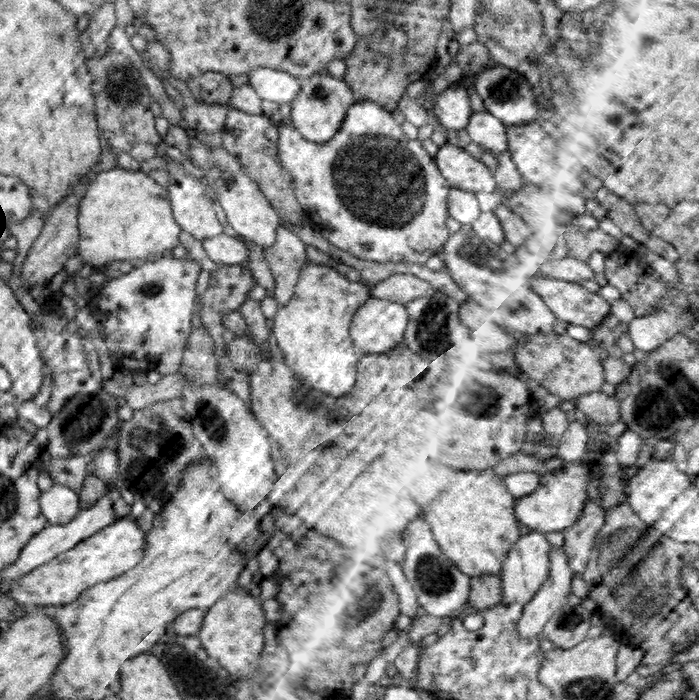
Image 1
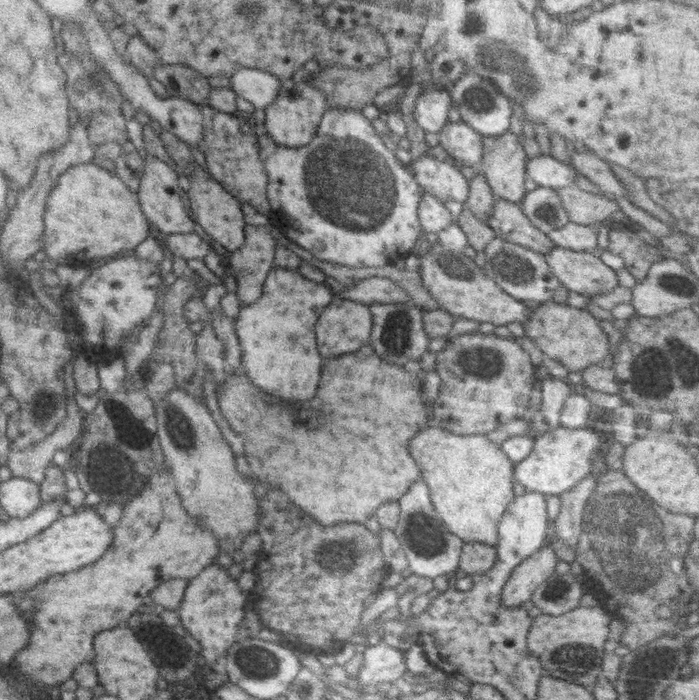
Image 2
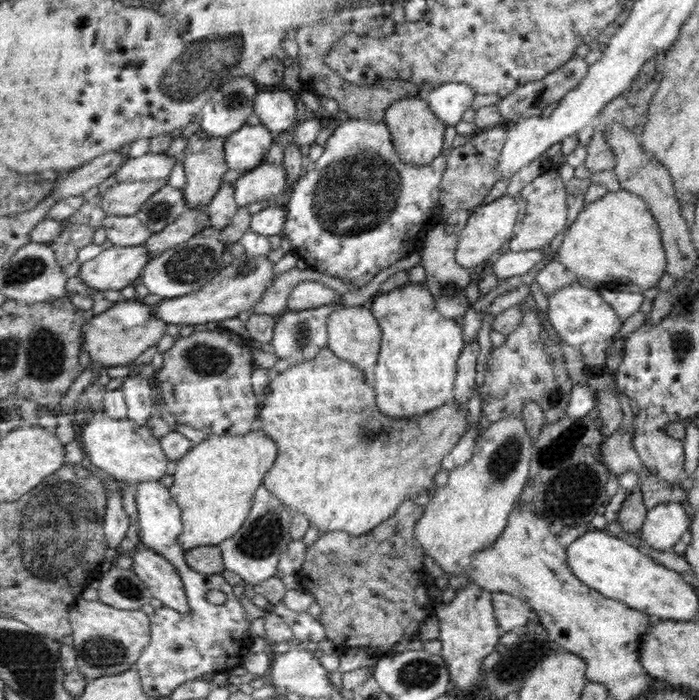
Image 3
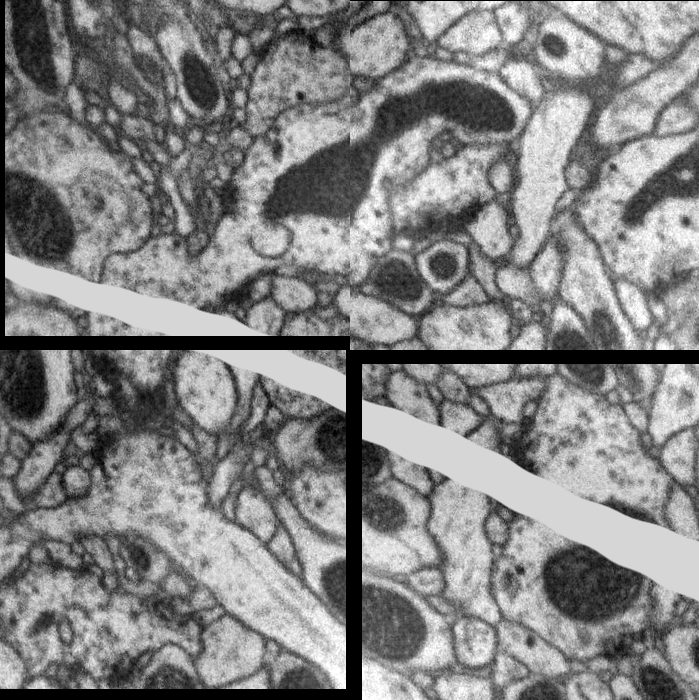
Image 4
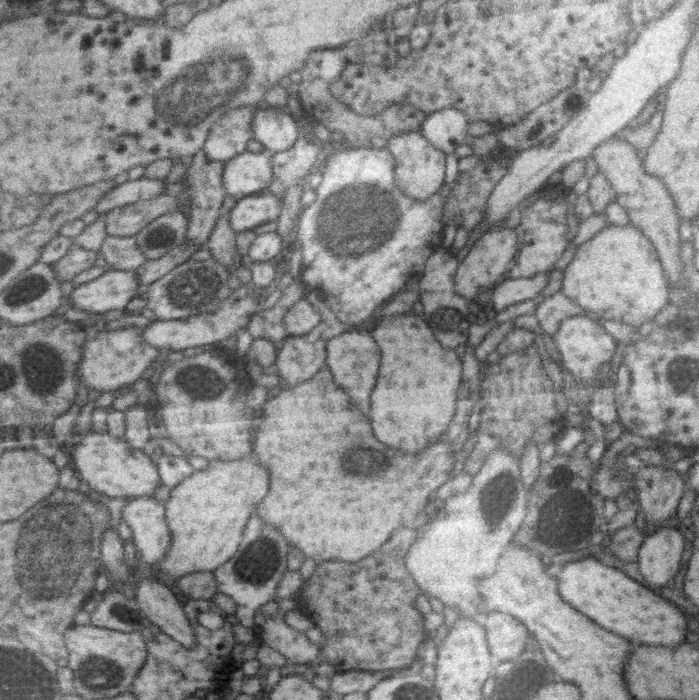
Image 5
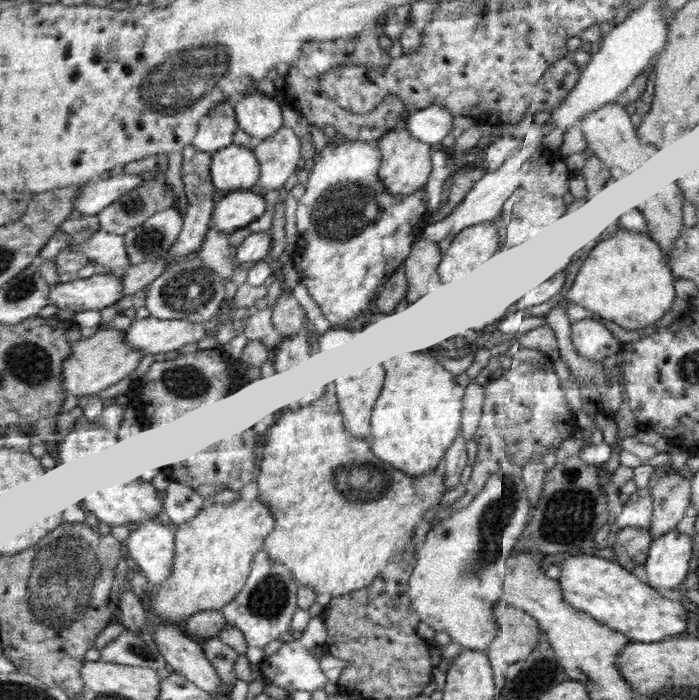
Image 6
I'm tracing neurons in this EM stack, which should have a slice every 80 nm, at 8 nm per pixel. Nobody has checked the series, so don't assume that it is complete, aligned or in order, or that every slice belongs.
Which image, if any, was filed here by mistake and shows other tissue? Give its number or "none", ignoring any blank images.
4

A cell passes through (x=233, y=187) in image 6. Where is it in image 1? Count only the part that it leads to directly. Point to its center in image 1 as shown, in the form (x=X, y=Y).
(x=483, y=130)

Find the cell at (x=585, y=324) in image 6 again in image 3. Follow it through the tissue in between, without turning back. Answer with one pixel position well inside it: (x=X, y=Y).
(x=580, y=317)

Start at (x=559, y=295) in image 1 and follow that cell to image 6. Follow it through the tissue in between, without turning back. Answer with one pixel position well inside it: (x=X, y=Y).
(x=99, y=292)

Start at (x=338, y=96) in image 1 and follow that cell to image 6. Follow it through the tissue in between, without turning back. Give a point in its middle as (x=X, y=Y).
(x=405, y=166)

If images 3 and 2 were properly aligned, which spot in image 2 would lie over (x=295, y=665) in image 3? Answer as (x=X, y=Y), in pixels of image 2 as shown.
(x=382, y=661)

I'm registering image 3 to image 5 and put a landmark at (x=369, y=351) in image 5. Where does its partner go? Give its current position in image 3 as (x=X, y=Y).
(x=370, y=326)

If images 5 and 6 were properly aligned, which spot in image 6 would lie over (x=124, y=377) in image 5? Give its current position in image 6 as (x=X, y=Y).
(x=115, y=376)

